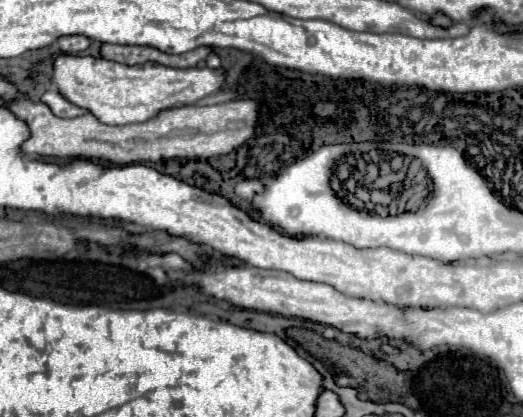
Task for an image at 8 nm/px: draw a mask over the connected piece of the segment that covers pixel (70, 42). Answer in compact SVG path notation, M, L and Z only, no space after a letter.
M61 36L57 40L57 46L63 52L83 52L89 48L89 38L87 36Z

